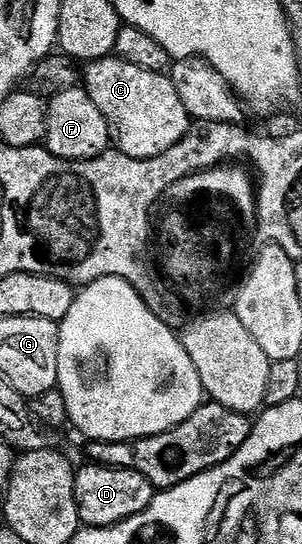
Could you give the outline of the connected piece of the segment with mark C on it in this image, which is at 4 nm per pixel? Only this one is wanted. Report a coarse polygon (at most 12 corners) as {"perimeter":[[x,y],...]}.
{"perimeter":[[111,54],[84,87],[117,151],[156,158],[192,118],[166,72]]}

